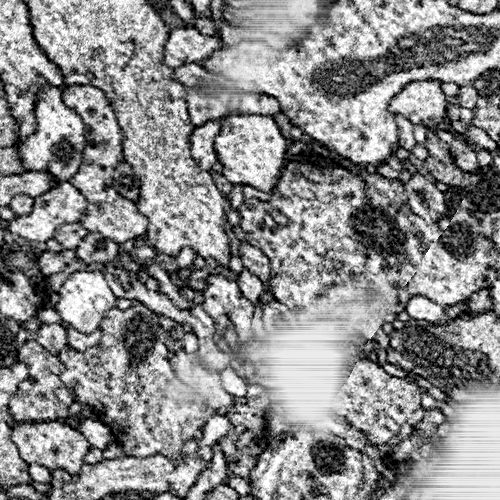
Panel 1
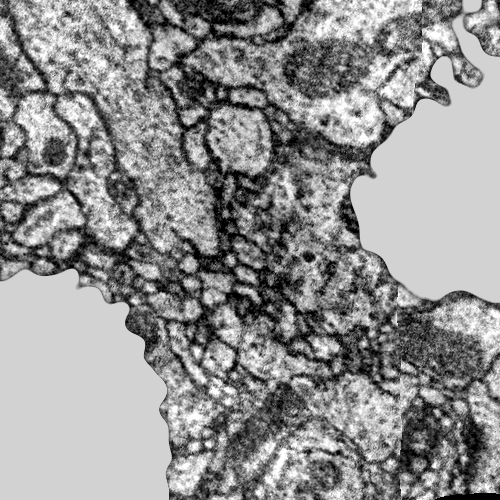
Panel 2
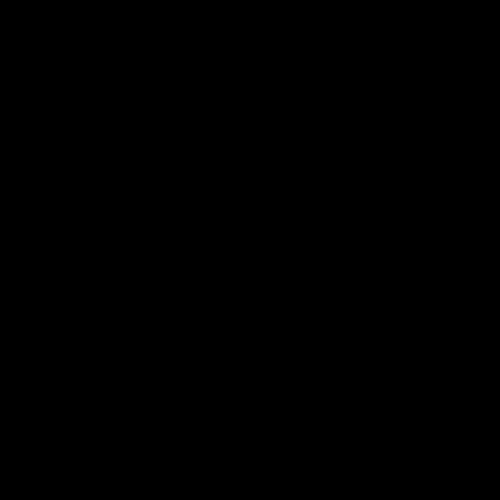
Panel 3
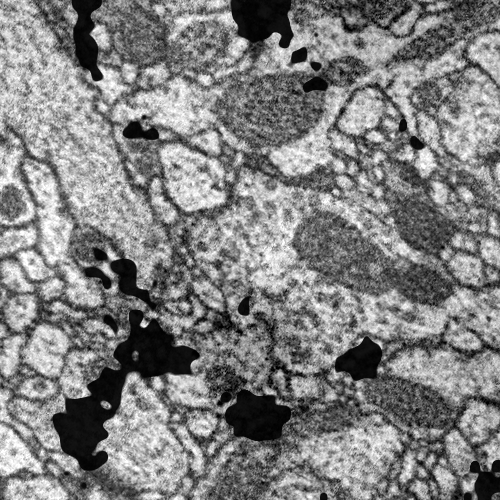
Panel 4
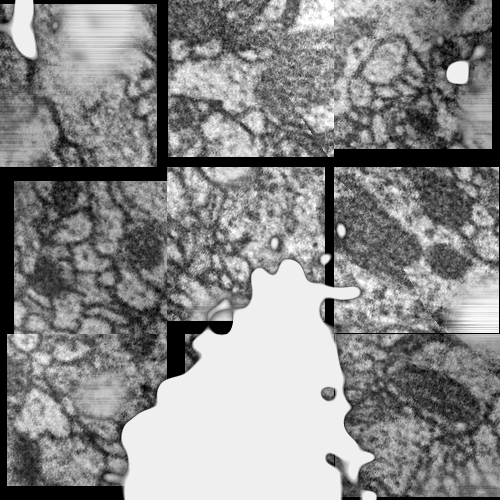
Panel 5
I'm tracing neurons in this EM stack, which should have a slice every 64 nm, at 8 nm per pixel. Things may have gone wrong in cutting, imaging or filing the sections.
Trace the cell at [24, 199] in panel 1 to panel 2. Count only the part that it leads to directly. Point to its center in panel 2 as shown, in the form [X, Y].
[8, 212]

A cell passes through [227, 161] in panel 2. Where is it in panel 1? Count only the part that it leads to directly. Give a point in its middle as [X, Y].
[253, 153]

